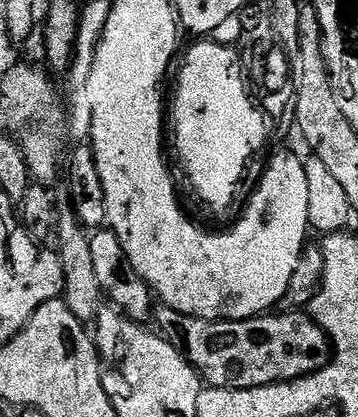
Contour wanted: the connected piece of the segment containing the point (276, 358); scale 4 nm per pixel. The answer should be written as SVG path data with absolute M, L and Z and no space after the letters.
M159 303L152 308L152 316L167 342L194 365L210 387L227 390L268 387L311 375L330 362L328 335L308 314L299 311L264 313L251 319L210 320L179 314Z

